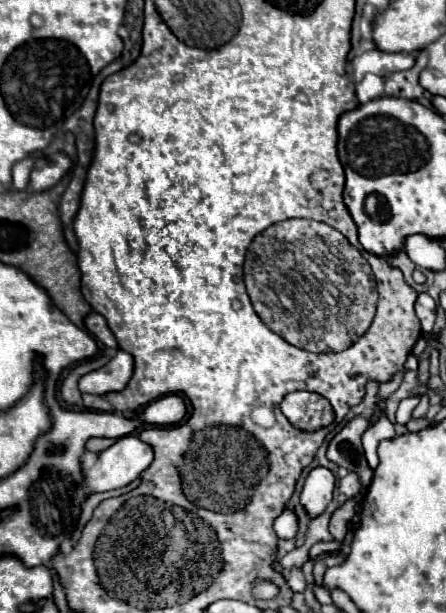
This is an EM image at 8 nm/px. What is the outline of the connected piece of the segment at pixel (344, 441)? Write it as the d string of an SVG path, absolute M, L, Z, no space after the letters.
M355 416L351 418L341 432L337 432L327 448L327 456L329 460L333 460L335 464L347 468L349 472L357 472L361 476L361 484L369 486L371 478L373 478L373 470L365 464L365 452L361 446L361 436L367 430L369 420L363 416Z

